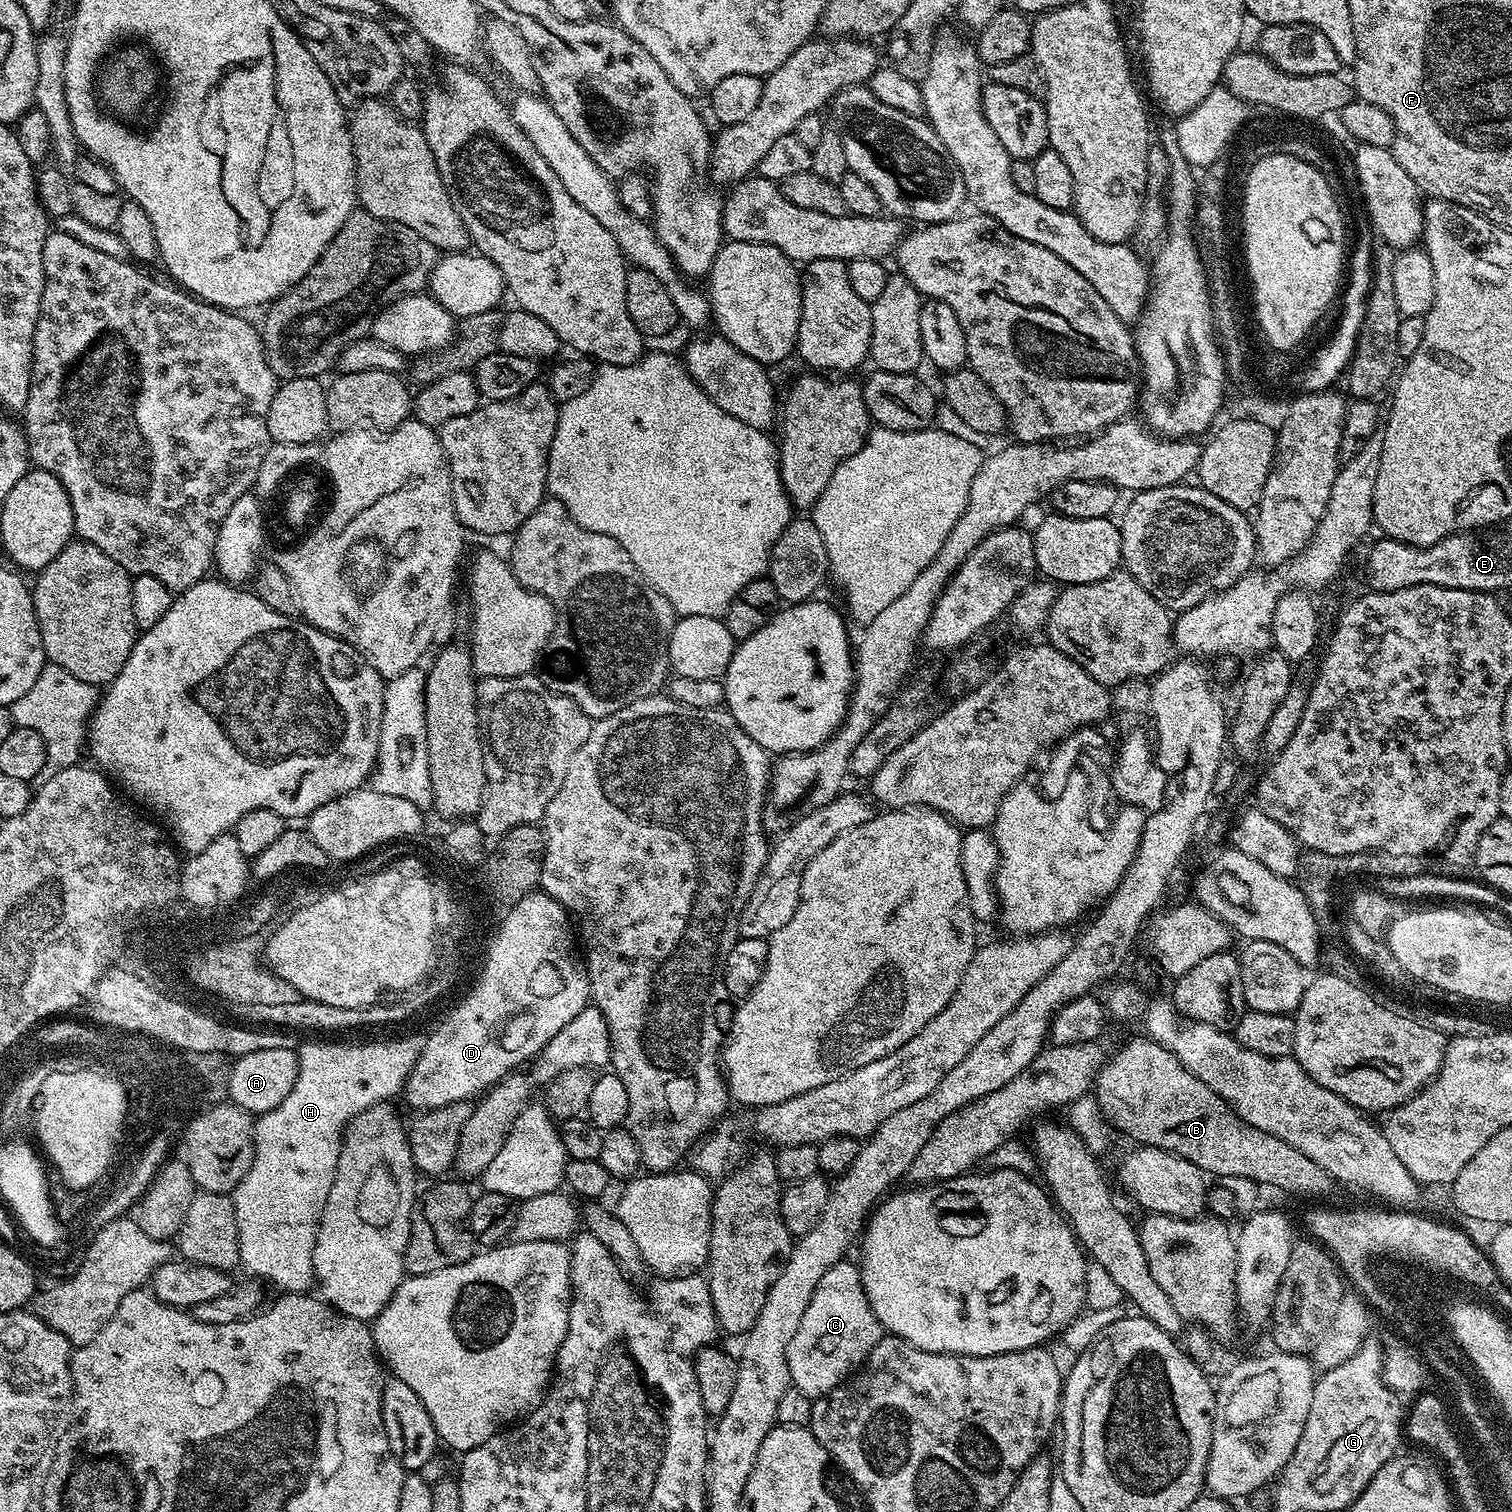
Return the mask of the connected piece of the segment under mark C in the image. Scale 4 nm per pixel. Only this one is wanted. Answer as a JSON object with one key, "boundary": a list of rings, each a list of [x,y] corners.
{"boundary":[[[838,1263],[822,1274],[822,1282],[818,1282],[802,1322],[798,1322],[798,1334],[788,1347],[792,1387],[813,1398],[826,1396],[844,1383],[886,1335],[864,1293],[859,1267],[848,1263]]]}

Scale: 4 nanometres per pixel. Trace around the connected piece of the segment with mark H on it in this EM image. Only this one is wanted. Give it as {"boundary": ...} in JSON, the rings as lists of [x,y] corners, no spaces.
{"boundary":[[[419,1039],[417,1041],[376,1040],[373,1044],[306,1044],[304,1042],[299,1045],[300,1065],[298,1066],[298,1074],[296,1075],[294,1086],[290,1090],[290,1094],[286,1094],[286,1098],[282,1098],[282,1102],[278,1102],[278,1106],[274,1106],[274,1110],[259,1113],[258,1119],[255,1121],[253,1164],[246,1172],[245,1177],[238,1182],[236,1188],[230,1193],[232,1205],[234,1206],[234,1218],[238,1226],[239,1267],[241,1269],[245,1268],[252,1275],[249,1277],[255,1278],[265,1285],[267,1285],[266,1283],[273,1284],[274,1287],[280,1288],[276,1290],[284,1294],[290,1292],[304,1294],[311,1289],[308,1287],[313,1287],[312,1259],[314,1258],[316,1235],[318,1234],[318,1226],[322,1218],[322,1210],[326,1206],[326,1198],[330,1194],[330,1186],[334,1186],[334,1174],[338,1170],[338,1158],[340,1157],[340,1147],[344,1141],[344,1131],[348,1129],[348,1123],[358,1114],[362,1114],[370,1106],[387,1101],[389,1098],[392,1098],[388,1096],[394,1095],[395,1092],[397,1095],[403,1089],[404,1084],[408,1080],[410,1070],[416,1065],[416,1059],[420,1057],[421,1047],[422,1044]]]}

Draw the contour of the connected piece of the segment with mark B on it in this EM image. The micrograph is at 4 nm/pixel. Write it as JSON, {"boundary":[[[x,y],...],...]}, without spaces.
{"boundary":[[[1139,1038],[1132,1040],[1129,1044],[1124,1044],[1120,1052],[1116,1052],[1107,1057],[1106,1063],[1096,1075],[1094,1085],[1094,1097],[1100,1104],[1104,1119],[1115,1129],[1117,1133],[1125,1132],[1130,1139],[1136,1140],[1137,1145],[1166,1150],[1170,1154],[1178,1154],[1186,1158],[1186,1162],[1194,1162],[1201,1173],[1208,1172],[1213,1178],[1226,1175],[1235,1177],[1250,1178],[1254,1182],[1269,1183],[1271,1185],[1282,1186],[1292,1198],[1298,1196],[1313,1196],[1313,1201],[1324,1202],[1328,1195],[1335,1188],[1338,1188],[1337,1181],[1333,1180],[1318,1162],[1312,1162],[1302,1154],[1302,1150],[1296,1150],[1282,1138],[1274,1134],[1266,1134],[1266,1130],[1258,1130],[1250,1126],[1241,1116],[1234,1111],[1206,1082],[1194,1078],[1190,1070],[1178,1062],[1170,1050],[1158,1046],[1152,1040]]]}

